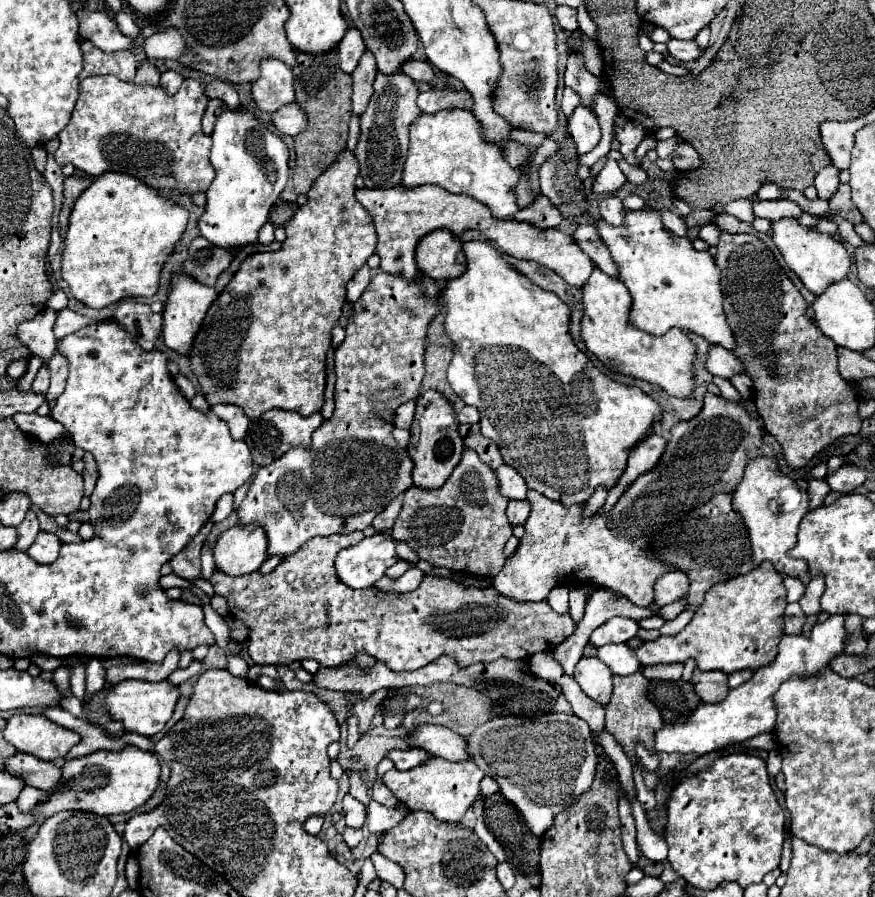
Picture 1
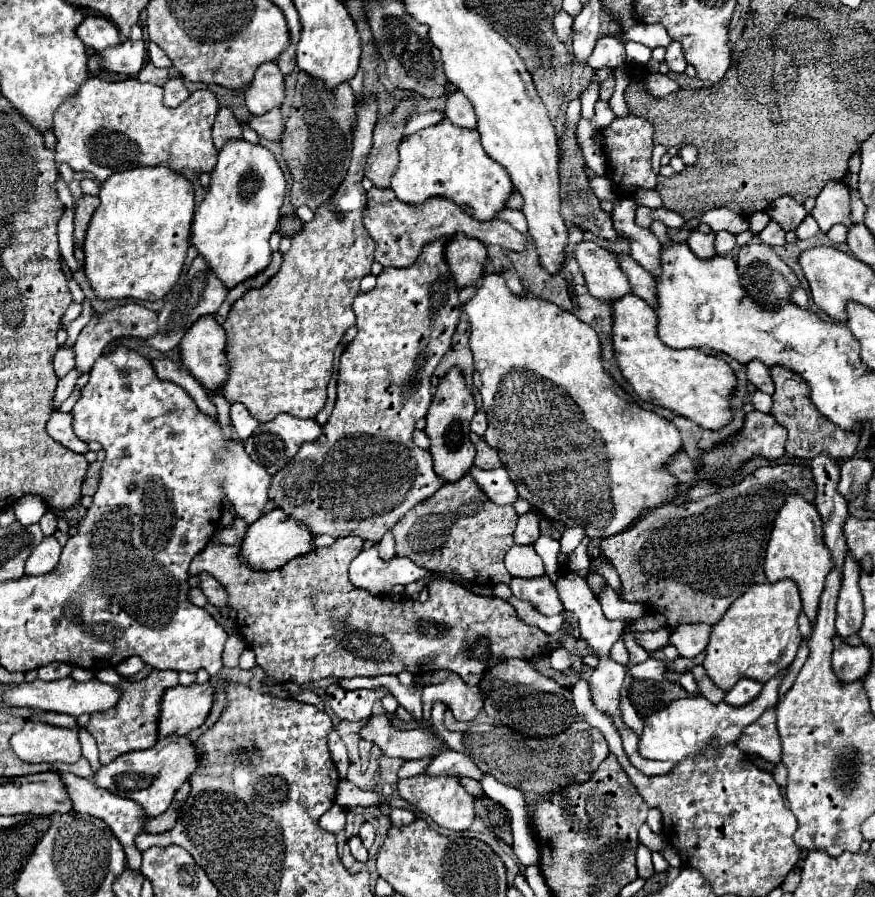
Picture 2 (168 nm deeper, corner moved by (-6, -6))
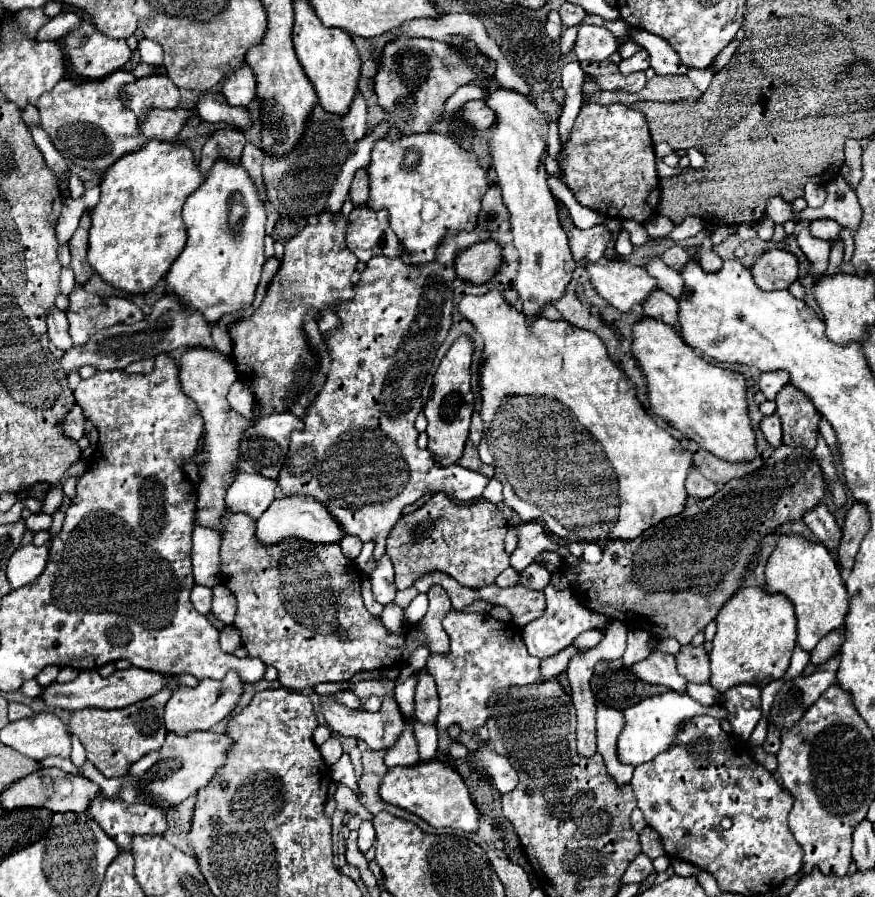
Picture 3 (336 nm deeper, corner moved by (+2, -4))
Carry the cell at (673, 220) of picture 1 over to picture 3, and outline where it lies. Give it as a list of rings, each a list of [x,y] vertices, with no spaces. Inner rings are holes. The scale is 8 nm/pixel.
[[[705,238],[701,244],[699,244],[699,250],[697,250],[697,256],[699,256],[699,264],[703,270],[719,270],[723,260],[713,252],[713,244],[709,238]]]

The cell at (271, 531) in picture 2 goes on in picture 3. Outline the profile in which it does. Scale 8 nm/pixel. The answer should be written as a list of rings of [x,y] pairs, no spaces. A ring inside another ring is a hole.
[[[307,496],[273,500],[273,504],[257,520],[257,530],[255,530],[255,538],[259,540],[259,544],[267,546],[267,548],[277,546],[277,544],[281,544],[283,540],[289,540],[289,538],[305,540],[305,542],[319,542],[319,544],[335,544],[343,536],[345,536],[345,532],[337,526],[337,522],[327,512],[327,508],[321,506],[313,498],[307,498]]]

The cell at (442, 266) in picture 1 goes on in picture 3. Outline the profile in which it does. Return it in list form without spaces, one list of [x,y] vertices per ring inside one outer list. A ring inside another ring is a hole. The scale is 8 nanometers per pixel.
[[[493,240],[477,242],[461,252],[457,252],[455,260],[455,274],[471,284],[487,282],[499,268],[503,256],[501,248]]]

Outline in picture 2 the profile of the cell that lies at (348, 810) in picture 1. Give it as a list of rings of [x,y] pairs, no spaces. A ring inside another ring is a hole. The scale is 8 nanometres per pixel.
[[[365,822],[361,826],[361,830],[359,830],[359,836],[361,836],[365,848],[371,848],[373,846],[373,840],[375,840],[375,828],[373,828],[373,824],[371,822]]]

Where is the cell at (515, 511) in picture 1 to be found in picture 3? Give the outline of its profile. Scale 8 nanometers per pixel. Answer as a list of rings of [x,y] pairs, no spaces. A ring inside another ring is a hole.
[[[535,520],[529,522],[521,522],[513,526],[517,530],[517,548],[511,554],[511,566],[521,572],[523,568],[527,568],[541,552],[557,552],[567,563],[572,566],[579,564],[578,559],[573,556],[565,546],[559,546],[557,542],[553,542],[543,526]]]

